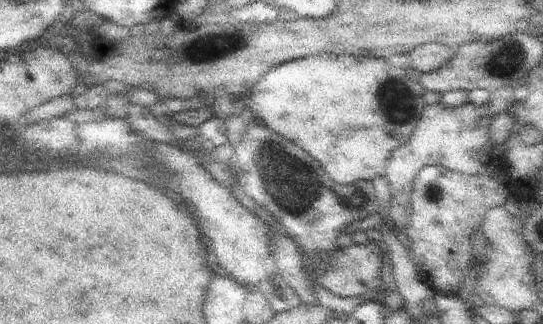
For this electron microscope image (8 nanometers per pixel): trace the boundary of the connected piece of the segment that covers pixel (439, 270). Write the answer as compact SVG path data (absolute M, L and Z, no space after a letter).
M427 165L417 175L410 200L412 214L408 224L401 225L405 234L413 242L413 248L409 248L409 250L418 266L420 280L437 294L456 296L457 292L461 290L465 274L473 266L473 256L475 256L471 251L471 234L475 230L481 229L489 209L504 206L507 202L507 198L511 194L510 180L500 165L497 165L496 176L492 179L485 174L466 175L465 173L456 173L443 165Z

